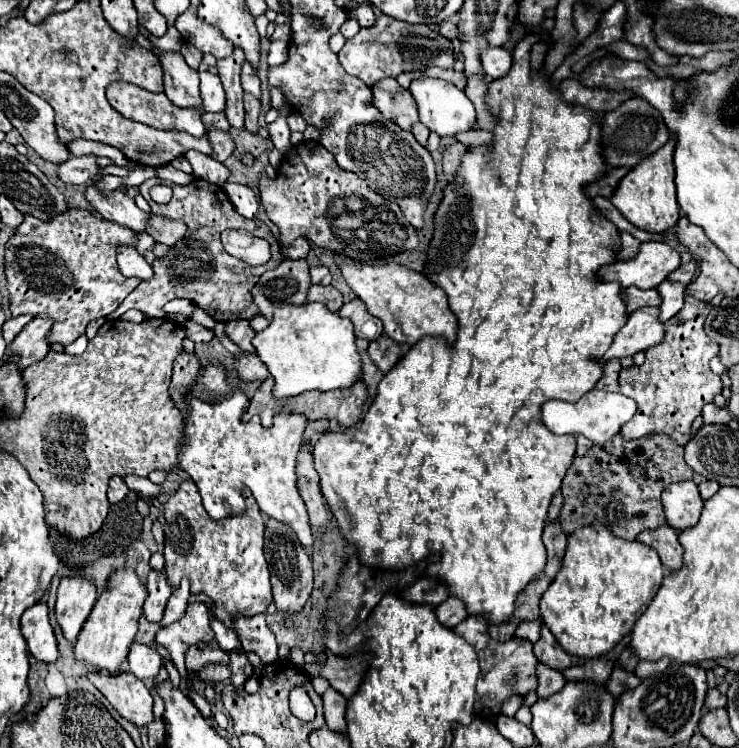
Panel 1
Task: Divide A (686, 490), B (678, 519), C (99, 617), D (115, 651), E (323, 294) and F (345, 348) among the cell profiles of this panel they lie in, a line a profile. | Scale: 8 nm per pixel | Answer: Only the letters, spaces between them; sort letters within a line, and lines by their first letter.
A B
C D
E
F

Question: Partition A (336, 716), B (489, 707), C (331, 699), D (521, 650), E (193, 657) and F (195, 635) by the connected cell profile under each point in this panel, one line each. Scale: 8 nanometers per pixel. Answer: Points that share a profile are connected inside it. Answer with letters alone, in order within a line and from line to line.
A C
B D
E
F

